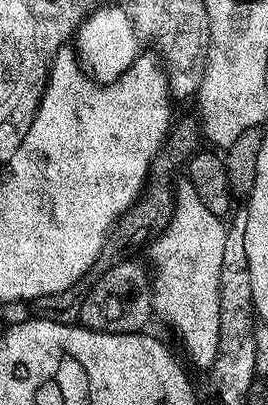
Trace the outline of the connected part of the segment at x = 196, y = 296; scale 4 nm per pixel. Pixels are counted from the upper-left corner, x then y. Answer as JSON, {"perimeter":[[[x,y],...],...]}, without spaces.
{"perimeter":[[[182,179],[174,186],[174,214],[165,229],[149,242],[150,261],[154,264],[152,273],[153,312],[171,321],[182,335],[186,349],[202,371],[209,370],[216,359],[216,347],[220,347],[220,262],[224,260],[224,239],[227,222],[223,218],[212,215],[204,203],[200,203],[200,195],[196,195],[196,187],[192,187],[189,179]]]}

